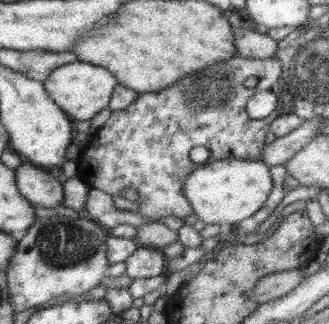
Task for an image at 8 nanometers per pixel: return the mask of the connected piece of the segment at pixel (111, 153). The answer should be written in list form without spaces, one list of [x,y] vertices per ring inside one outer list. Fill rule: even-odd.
[[[234,55],[225,61],[214,63],[191,75],[179,78],[174,84],[158,92],[145,92],[124,110],[113,110],[104,126],[93,134],[79,156],[77,166],[78,176],[91,189],[102,190],[112,196],[118,209],[138,214],[150,221],[174,216],[179,219],[194,214],[192,207],[184,195],[184,180],[197,166],[189,157],[194,146],[205,146],[210,151],[208,162],[218,159],[261,160],[261,152],[266,142],[266,134],[271,132],[271,122],[279,117],[283,110],[282,96],[285,86],[282,83],[282,63],[276,56],[272,58],[255,59]],[[248,78],[258,80],[256,86],[247,88],[244,82]],[[258,91],[270,91],[277,94],[277,107],[266,117],[250,118],[246,110],[248,100]],[[124,188],[132,188],[138,192],[138,204],[132,204],[118,196]]]

